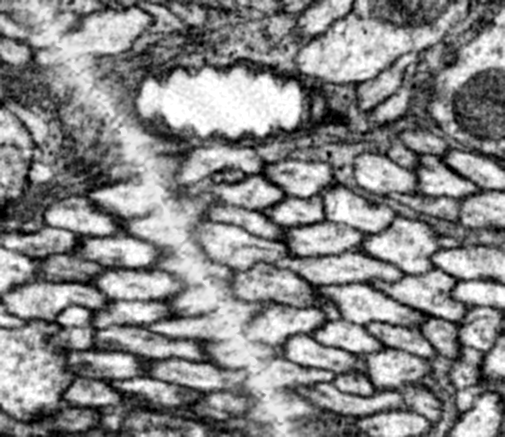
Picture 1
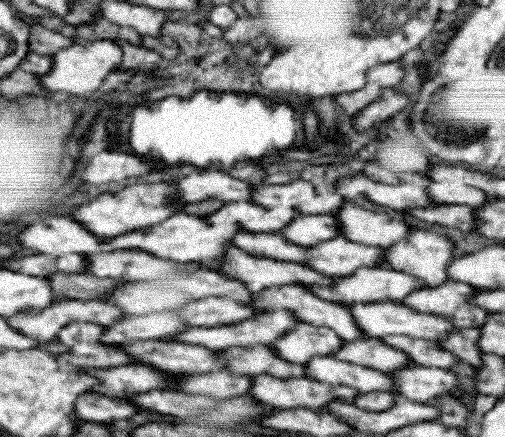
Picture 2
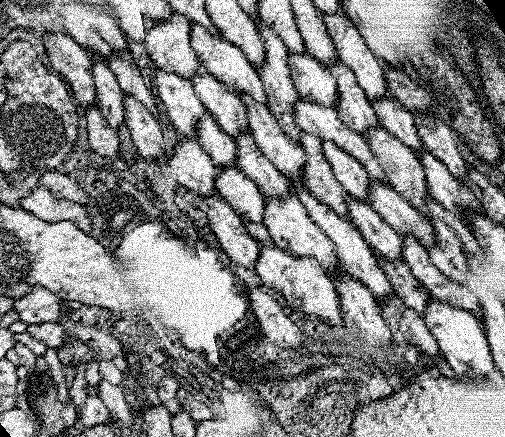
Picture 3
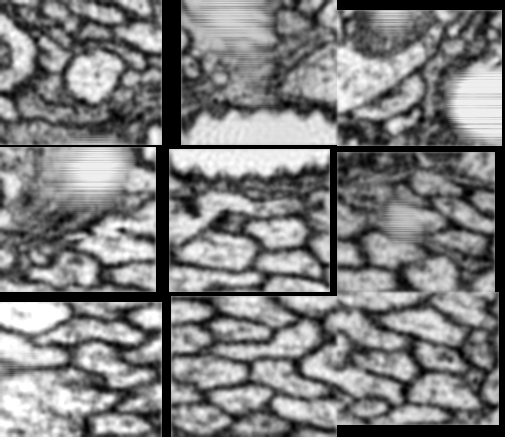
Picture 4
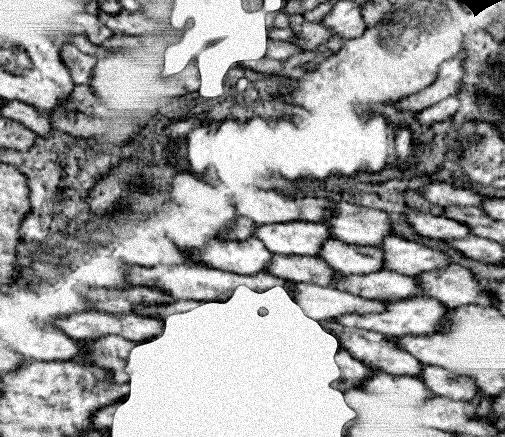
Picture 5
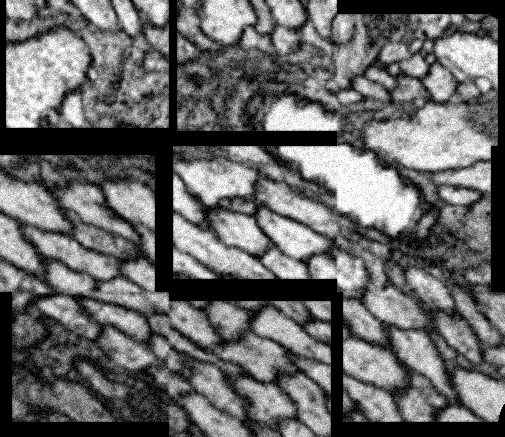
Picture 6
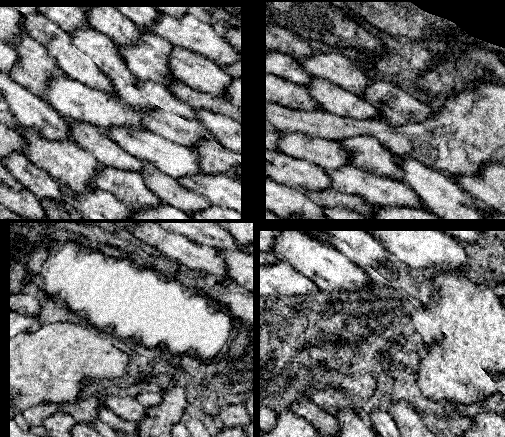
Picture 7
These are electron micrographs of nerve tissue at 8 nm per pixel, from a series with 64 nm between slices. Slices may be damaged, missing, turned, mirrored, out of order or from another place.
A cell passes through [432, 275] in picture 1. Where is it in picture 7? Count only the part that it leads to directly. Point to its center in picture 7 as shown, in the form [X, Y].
[35, 71]

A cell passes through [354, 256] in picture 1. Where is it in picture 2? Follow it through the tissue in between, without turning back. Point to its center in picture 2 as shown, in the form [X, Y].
[367, 285]

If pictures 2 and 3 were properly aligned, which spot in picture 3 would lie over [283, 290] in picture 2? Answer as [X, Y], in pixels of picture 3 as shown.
[294, 144]

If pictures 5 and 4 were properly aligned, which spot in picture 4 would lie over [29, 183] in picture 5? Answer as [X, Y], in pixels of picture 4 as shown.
[8, 181]

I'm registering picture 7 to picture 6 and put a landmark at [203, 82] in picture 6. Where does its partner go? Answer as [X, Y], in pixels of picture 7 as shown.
[314, 380]

